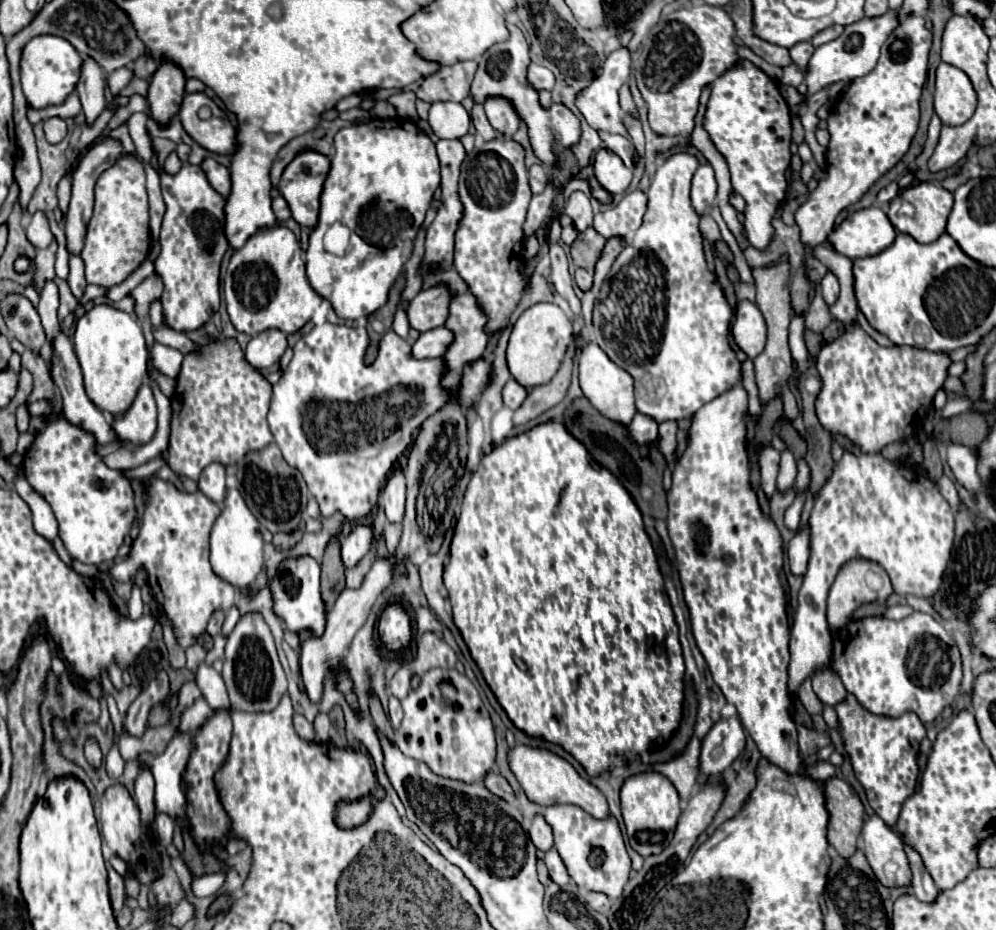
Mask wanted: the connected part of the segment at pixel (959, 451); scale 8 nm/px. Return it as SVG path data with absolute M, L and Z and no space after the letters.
M948 443L946 461L956 475L956 479L970 491L980 491L980 477L976 473L976 453L958 443Z

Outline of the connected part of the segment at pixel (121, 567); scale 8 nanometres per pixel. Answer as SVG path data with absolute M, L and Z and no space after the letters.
M150 477L148 505L142 515L142 527L138 539L132 543L128 559L112 565L116 581L130 581L140 567L146 567L150 585L162 589L162 611L174 623L174 633L182 647L196 641L206 631L206 623L216 609L228 611L236 599L236 587L216 577L210 567L208 537L210 529L220 515L220 507L212 503L204 493L182 493L172 483L158 477Z

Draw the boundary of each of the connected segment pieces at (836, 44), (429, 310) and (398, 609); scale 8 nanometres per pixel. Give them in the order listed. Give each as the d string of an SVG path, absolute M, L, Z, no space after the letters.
M888 9L884 15L862 17L860 21L846 25L844 33L838 39L820 45L808 63L808 73L806 73L808 93L806 93L806 97L814 95L816 91L820 91L820 89L824 89L836 81L850 83L852 79L864 77L866 73L870 73L876 67L876 61L880 57L880 47L884 45L884 41L892 33L892 29L896 29L896 25L900 25L898 11Z
M436 285L420 291L408 305L408 323L412 329L424 333L434 327L442 327L448 317L450 291L446 285Z
M400 603L386 607L378 623L378 633L380 633L382 643L390 651L400 651L400 649L410 647L412 623L410 623L410 615Z

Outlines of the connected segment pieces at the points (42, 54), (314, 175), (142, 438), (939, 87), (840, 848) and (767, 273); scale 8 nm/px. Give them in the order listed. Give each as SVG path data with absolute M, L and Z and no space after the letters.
M38 35L22 51L20 71L22 71L22 91L30 107L46 109L48 105L60 105L74 91L80 79L82 57L78 51L56 35Z
M304 151L284 169L280 179L278 189L282 197L288 201L292 217L310 231L318 223L320 193L328 171L330 171L328 157L316 151Z
M142 383L130 409L112 421L112 429L122 441L136 445L150 443L156 433L156 401L148 383Z
M940 63L936 71L934 109L944 125L964 125L976 111L978 97L968 75L948 63Z
M842 777L824 781L828 809L828 843L842 855L852 857L864 823L864 807L854 789Z
M782 255L774 267L756 267L752 269L752 277L756 281L756 305L760 307L766 327L768 327L768 341L764 351L754 359L756 383L760 389L760 399L766 403L774 397L774 389L778 383L786 383L792 373L792 357L788 349L788 323L792 319L792 305L790 305L790 263L788 255Z

